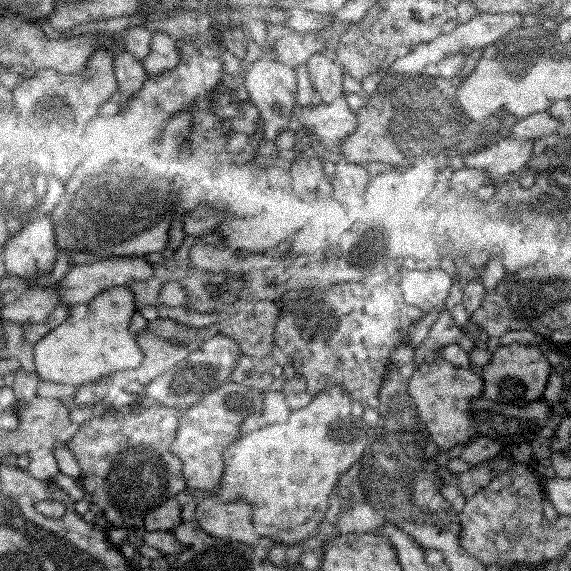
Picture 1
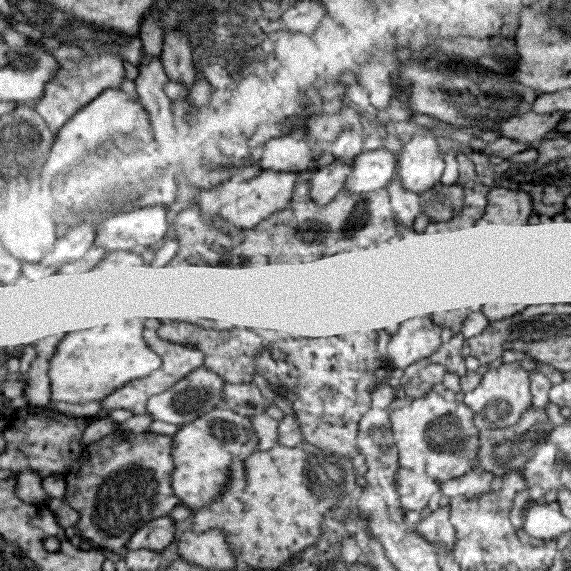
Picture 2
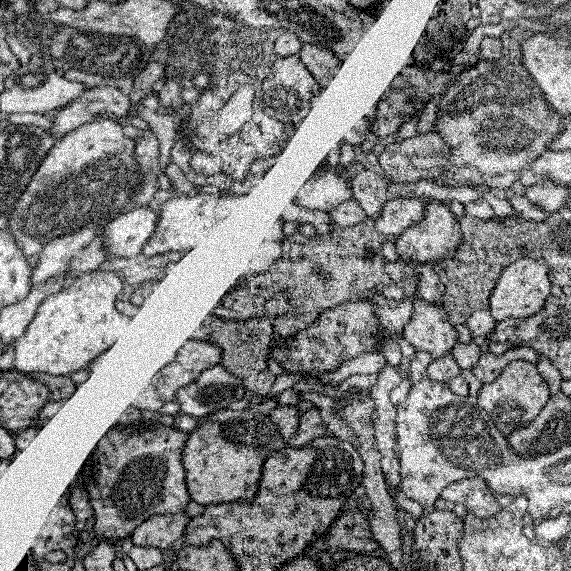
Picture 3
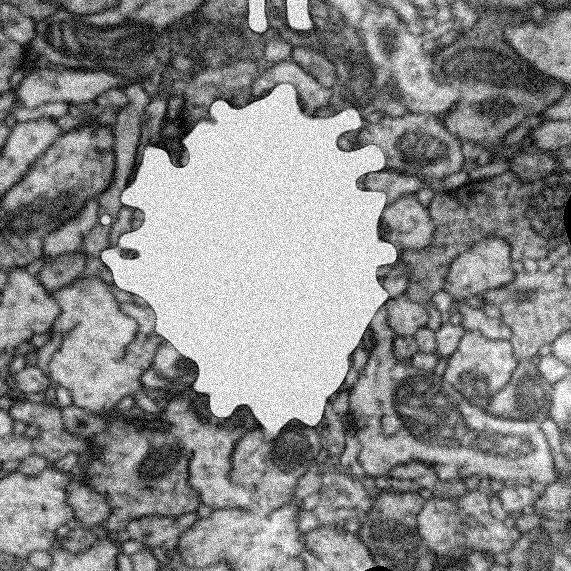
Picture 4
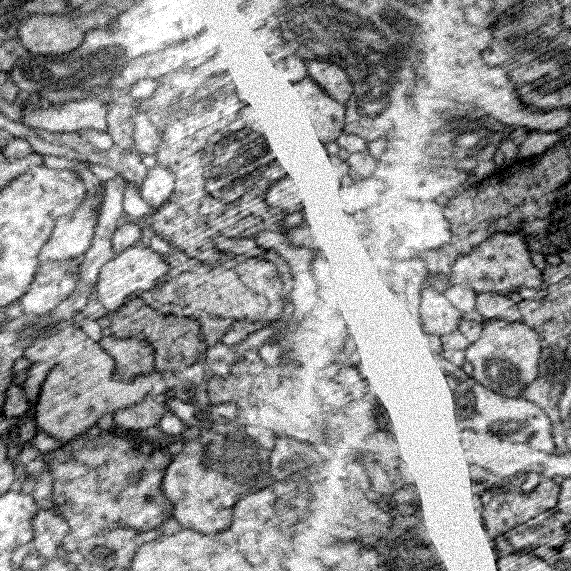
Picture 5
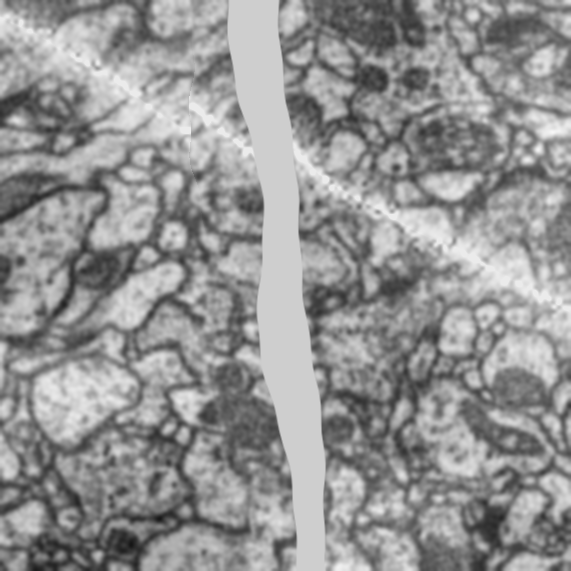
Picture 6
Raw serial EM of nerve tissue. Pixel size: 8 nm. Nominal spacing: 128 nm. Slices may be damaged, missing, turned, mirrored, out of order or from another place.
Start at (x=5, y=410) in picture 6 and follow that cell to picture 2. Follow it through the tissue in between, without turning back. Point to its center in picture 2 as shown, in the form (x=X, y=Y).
(x=12, y=388)

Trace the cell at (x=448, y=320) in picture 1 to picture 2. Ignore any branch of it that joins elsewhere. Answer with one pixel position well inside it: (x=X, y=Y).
(x=422, y=383)

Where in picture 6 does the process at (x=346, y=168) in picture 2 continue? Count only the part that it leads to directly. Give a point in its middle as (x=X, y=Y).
(x=394, y=161)

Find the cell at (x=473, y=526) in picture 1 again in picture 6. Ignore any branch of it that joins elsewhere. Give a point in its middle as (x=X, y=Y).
(x=521, y=526)

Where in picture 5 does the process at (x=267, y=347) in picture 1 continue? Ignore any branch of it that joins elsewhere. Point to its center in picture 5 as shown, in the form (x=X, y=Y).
(x=176, y=340)

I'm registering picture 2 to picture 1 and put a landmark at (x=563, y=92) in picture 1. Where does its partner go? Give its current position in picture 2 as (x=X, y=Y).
(x=569, y=78)

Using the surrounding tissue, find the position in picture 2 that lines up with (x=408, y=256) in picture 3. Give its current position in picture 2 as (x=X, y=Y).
(x=397, y=207)

